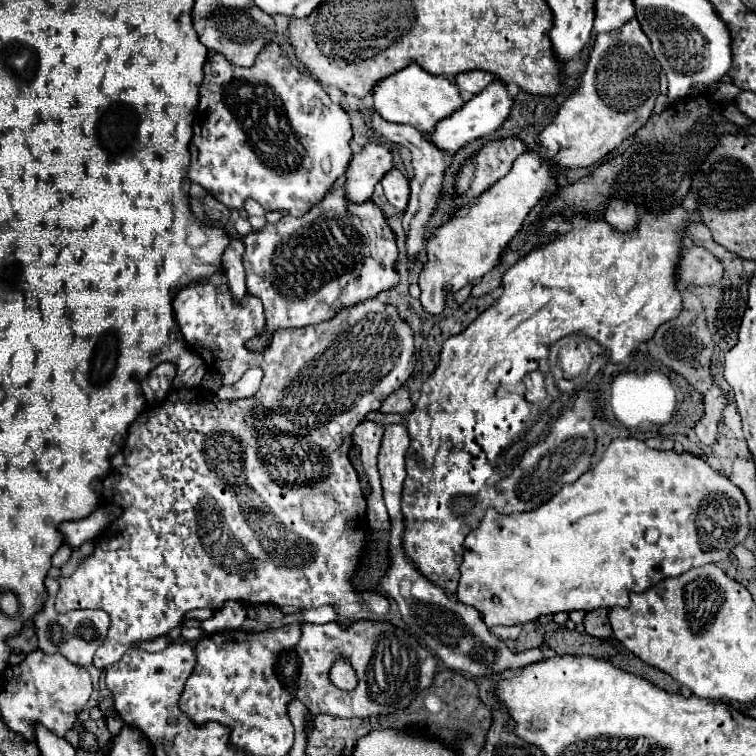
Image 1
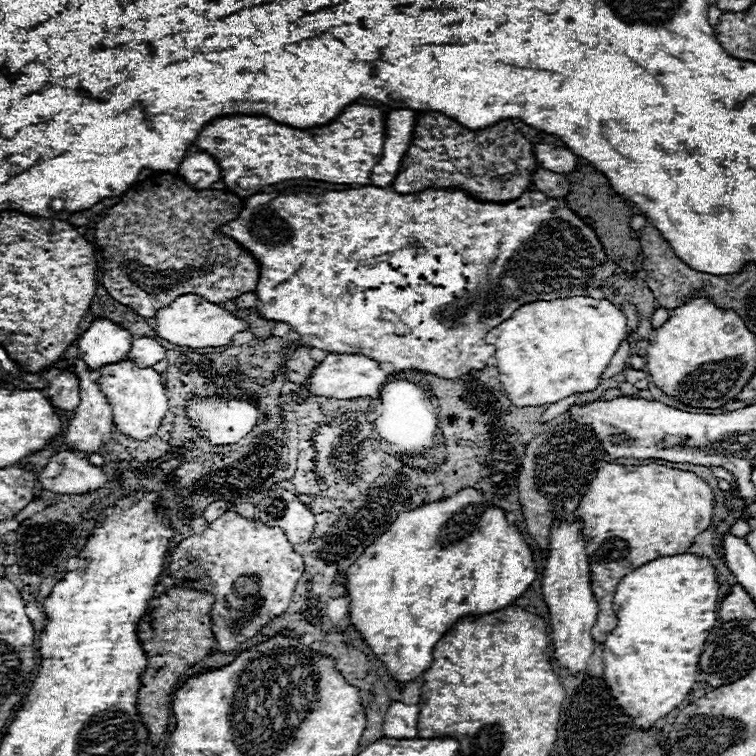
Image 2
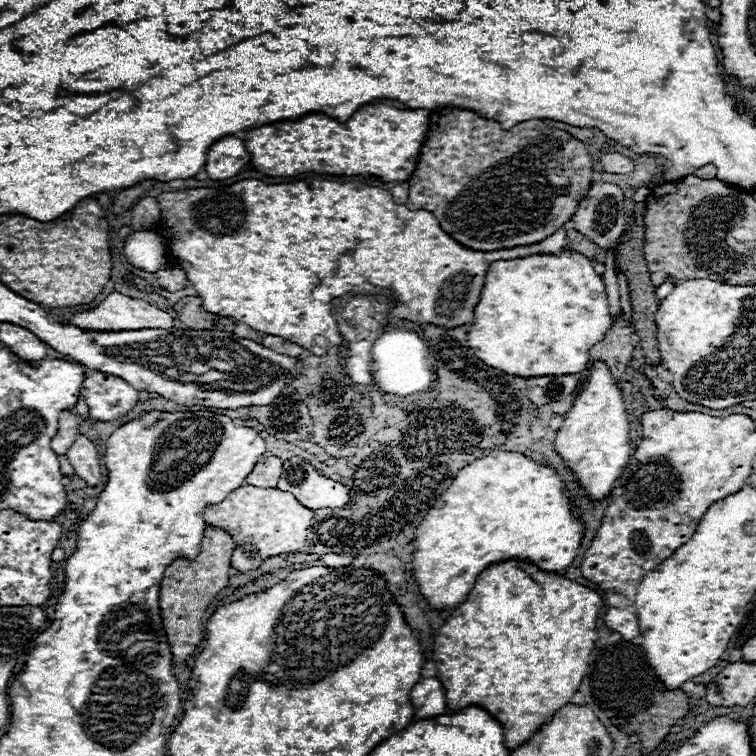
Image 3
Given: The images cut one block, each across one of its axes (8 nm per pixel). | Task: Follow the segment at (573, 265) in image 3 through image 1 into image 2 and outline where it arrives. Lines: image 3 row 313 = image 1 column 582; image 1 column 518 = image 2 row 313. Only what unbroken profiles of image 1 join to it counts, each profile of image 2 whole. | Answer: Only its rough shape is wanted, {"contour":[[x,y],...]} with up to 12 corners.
{"contour":[[536,300],[486,334],[514,406],[594,390],[626,314]]}

